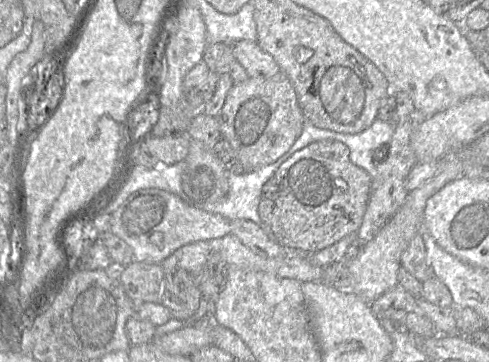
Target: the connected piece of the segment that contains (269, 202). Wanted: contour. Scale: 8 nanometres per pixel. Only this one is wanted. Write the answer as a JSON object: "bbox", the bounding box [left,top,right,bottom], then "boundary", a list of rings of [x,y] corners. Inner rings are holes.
{"bbox":[258,140,372,253],"boundary":[[[320,140],[313,142],[294,152],[279,166],[273,176],[263,185],[258,212],[262,226],[267,226],[271,230],[276,238],[276,241],[286,248],[296,249],[298,253],[314,253],[332,246],[336,242],[343,239],[350,232],[355,230],[358,231],[360,229],[370,199],[372,179],[365,170],[351,162],[349,153],[348,147],[336,140]]]}

